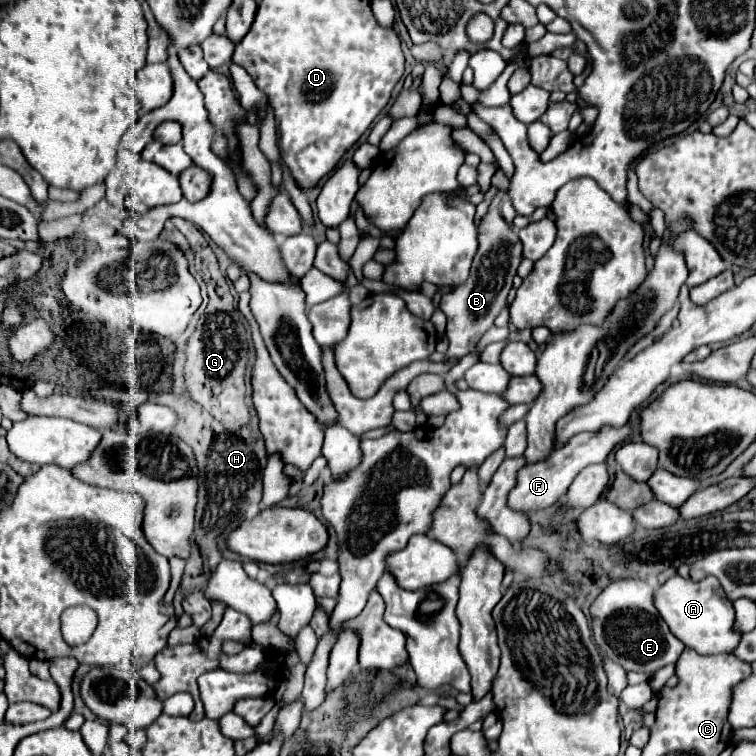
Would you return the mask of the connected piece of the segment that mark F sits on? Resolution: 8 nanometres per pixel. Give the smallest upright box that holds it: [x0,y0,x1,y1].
[508,424,630,512]

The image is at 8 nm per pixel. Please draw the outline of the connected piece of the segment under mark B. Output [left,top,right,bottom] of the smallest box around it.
[440,204,522,358]

